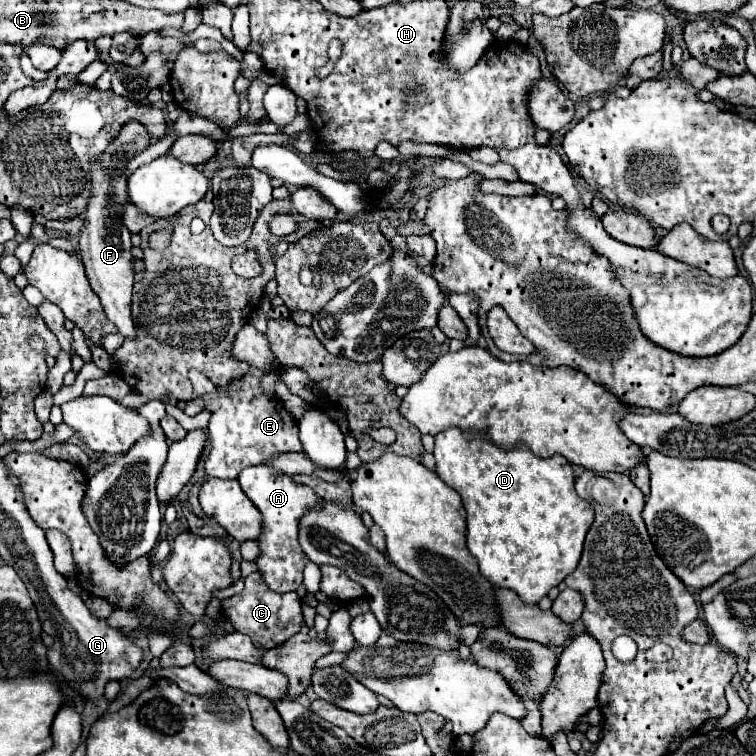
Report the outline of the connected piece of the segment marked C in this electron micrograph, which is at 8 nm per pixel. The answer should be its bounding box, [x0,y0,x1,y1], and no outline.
[222,574,302,648]

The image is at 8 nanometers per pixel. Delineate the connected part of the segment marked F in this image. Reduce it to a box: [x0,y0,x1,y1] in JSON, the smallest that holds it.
[80,120,150,338]

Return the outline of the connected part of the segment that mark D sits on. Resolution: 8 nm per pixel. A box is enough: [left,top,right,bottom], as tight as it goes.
[434,428,592,604]

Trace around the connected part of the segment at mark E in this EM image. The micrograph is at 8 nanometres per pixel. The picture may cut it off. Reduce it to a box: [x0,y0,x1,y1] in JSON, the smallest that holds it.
[184,368,300,478]

